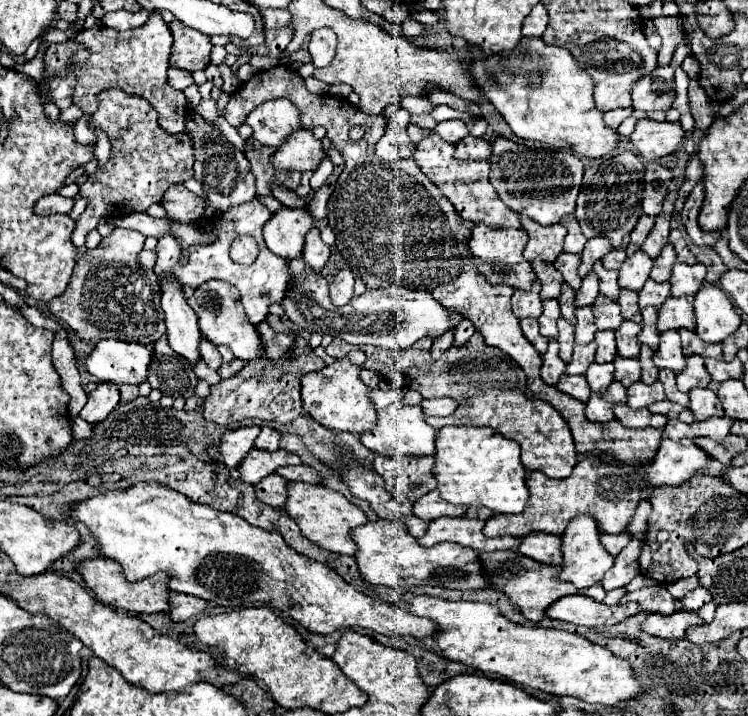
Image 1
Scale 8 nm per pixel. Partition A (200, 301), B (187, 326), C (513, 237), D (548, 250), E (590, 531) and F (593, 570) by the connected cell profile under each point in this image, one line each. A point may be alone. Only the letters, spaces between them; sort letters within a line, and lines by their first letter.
A
B
C
D
E F

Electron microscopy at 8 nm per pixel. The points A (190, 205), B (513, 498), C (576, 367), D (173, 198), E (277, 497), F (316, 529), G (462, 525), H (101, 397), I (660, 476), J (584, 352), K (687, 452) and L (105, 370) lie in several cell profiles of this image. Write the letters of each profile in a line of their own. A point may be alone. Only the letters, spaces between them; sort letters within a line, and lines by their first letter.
A D
B
C J
E
F
G
H
I K
L

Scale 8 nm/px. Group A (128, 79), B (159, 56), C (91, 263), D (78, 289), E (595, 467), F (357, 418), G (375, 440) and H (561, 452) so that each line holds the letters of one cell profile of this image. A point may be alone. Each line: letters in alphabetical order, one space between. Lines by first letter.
A B
C D
E
F
G
H

